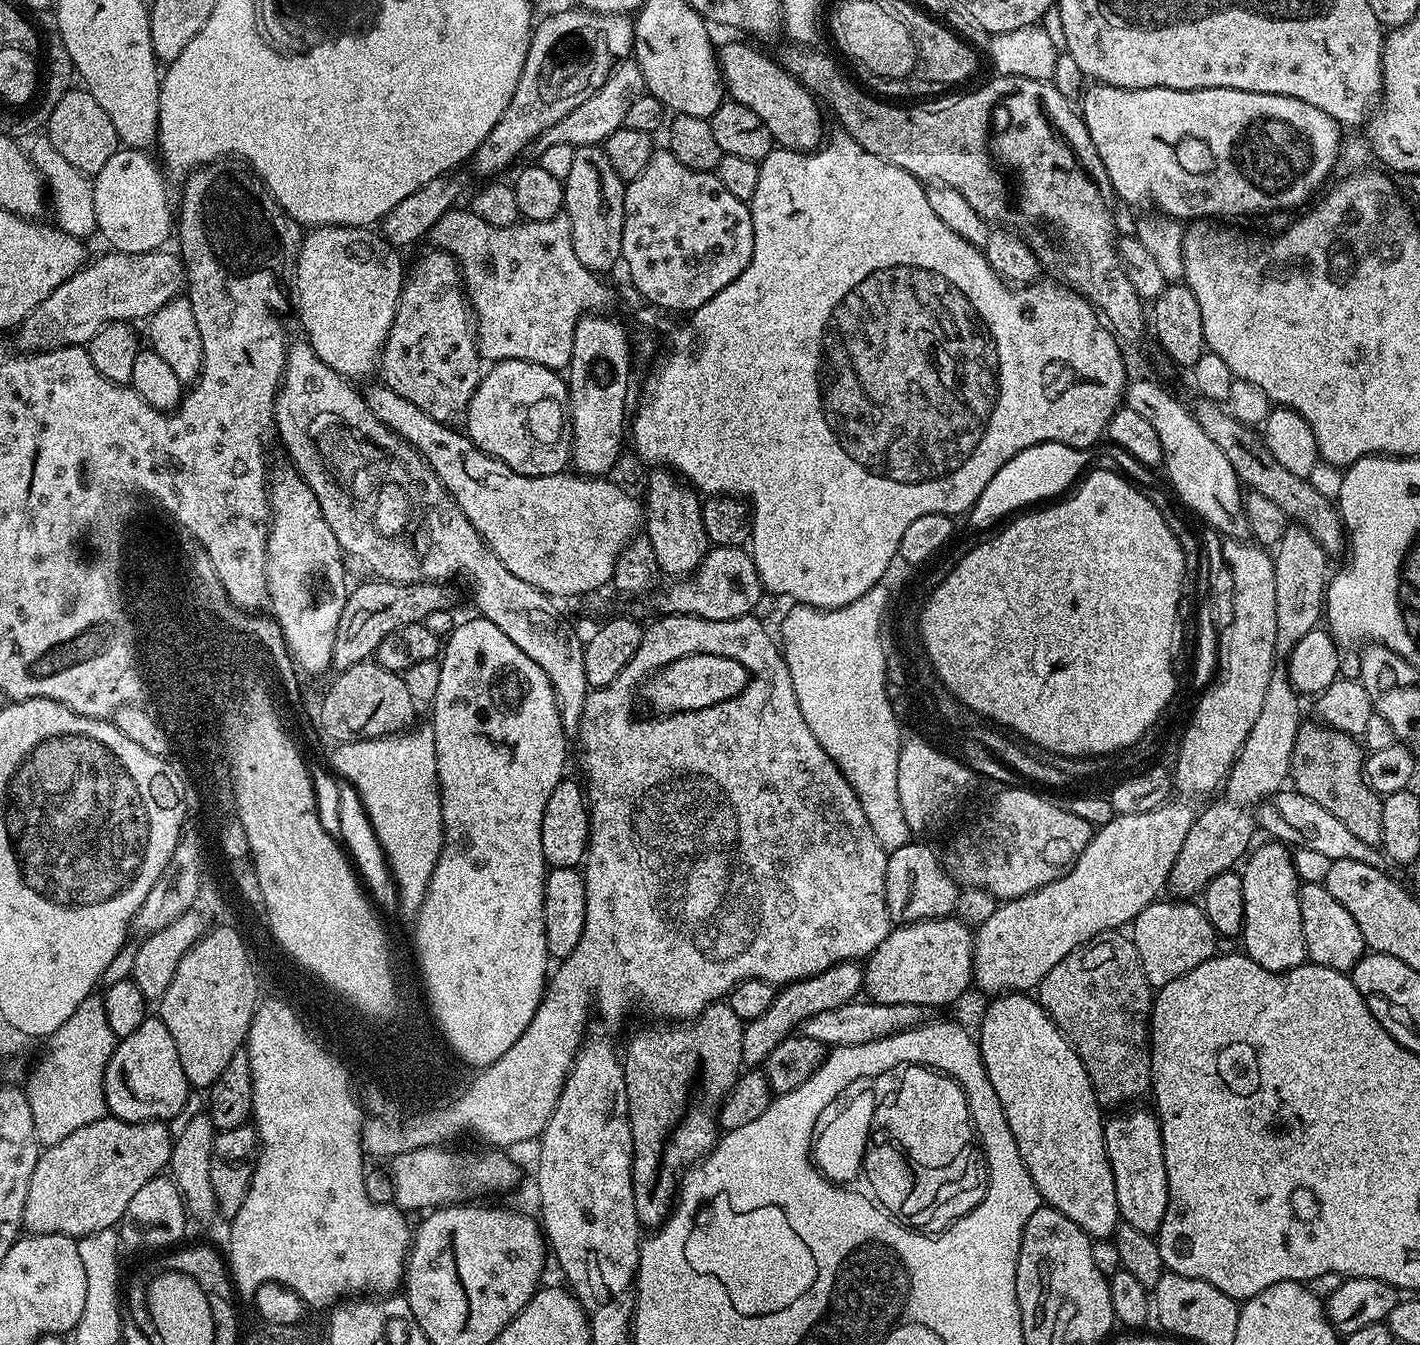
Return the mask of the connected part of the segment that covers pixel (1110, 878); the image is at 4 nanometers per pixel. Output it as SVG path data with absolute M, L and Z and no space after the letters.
M1165 802L1148 813L1113 815L1109 824L1101 824L1095 829L1092 841L1062 879L997 906L990 918L979 924L974 932L971 975L975 987L992 992L990 994L1031 993L1039 989L1042 978L1046 978L1066 954L1101 932L1131 925L1137 914L1153 903L1161 895L1160 891L1165 891L1174 858L1178 858L1178 850L1182 850L1182 842L1192 825L1194 811L1191 806L1172 803Z

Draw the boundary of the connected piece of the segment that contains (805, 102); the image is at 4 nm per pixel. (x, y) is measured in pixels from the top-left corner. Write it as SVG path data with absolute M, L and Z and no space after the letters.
M748 44L719 45L718 59L724 73L727 95L740 104L750 106L750 110L754 110L754 114L766 122L766 130L770 130L773 141L779 147L797 150L821 147L826 136L824 120L820 117L821 105L817 97L784 69L783 64L773 57L772 61L770 57L763 56L758 49Z

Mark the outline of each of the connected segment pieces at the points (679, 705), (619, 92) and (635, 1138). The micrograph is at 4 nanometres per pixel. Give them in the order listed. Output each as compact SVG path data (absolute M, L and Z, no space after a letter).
M694 654L678 658L653 671L652 675L640 685L638 696L645 700L656 714L675 714L677 712L697 712L734 698L747 686L749 674L746 666L734 658L718 654Z
M624 58L617 63L612 72L606 78L606 82L578 110L570 110L562 122L554 122L550 130L544 131L539 138L532 143L531 151L540 155L546 152L547 147L552 145L571 145L572 147L589 147L603 143L607 137L625 127L624 119L630 111L630 106L637 102L640 96L645 95L646 89L642 70L636 64L635 59Z
M717 1002L715 1004L709 1004L708 1009L705 1012L700 1013L699 1016L695 1017L691 1022L680 1022L675 1026L660 1026L664 1028L640 1028L632 1037L628 1040L628 1053L623 1053L622 1063L624 1066L624 1081L626 1082L626 1098L628 1099L628 1121L632 1127L632 1185L634 1186L634 1202L636 1203L636 1213L640 1219L641 1225L645 1229L655 1230L672 1215L672 1210L674 1207L674 1201L678 1195L678 1189L680 1186L681 1179L685 1172L689 1171L697 1162L704 1159L713 1148L716 1147L718 1143L718 1117L720 1115L720 1105L723 1104L726 1097L728 1097L729 1092L731 1092L734 1085L736 1085L738 1079L738 1073L741 1071L742 1065L744 1064L744 1059L742 1058L742 1034L744 1033L745 1021L740 1020L734 1010L726 1002Z

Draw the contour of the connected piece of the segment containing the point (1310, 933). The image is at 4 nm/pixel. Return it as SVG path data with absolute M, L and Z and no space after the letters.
M1306 884L1300 886L1300 909L1302 910L1302 930L1306 938L1307 959L1318 966L1326 966L1330 970L1351 973L1353 966L1366 954L1366 945L1362 938L1362 930L1358 930L1358 922L1350 918L1350 910L1338 902L1323 884Z

